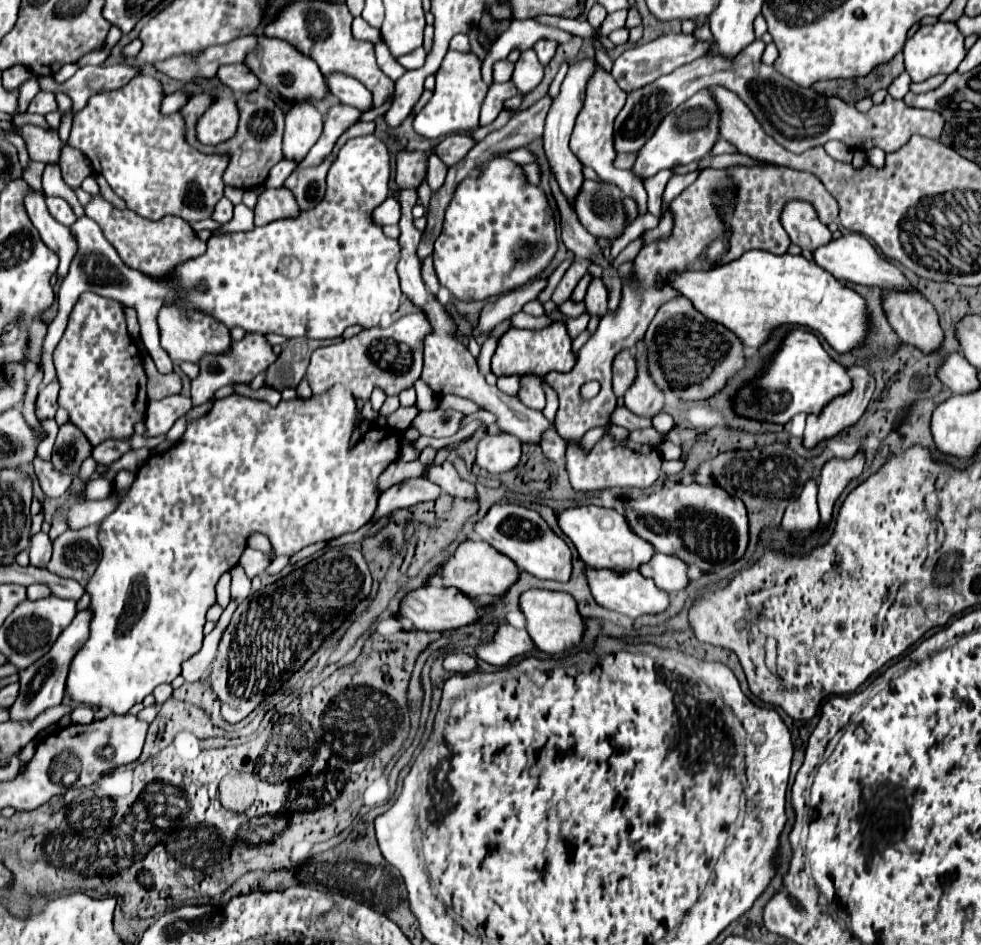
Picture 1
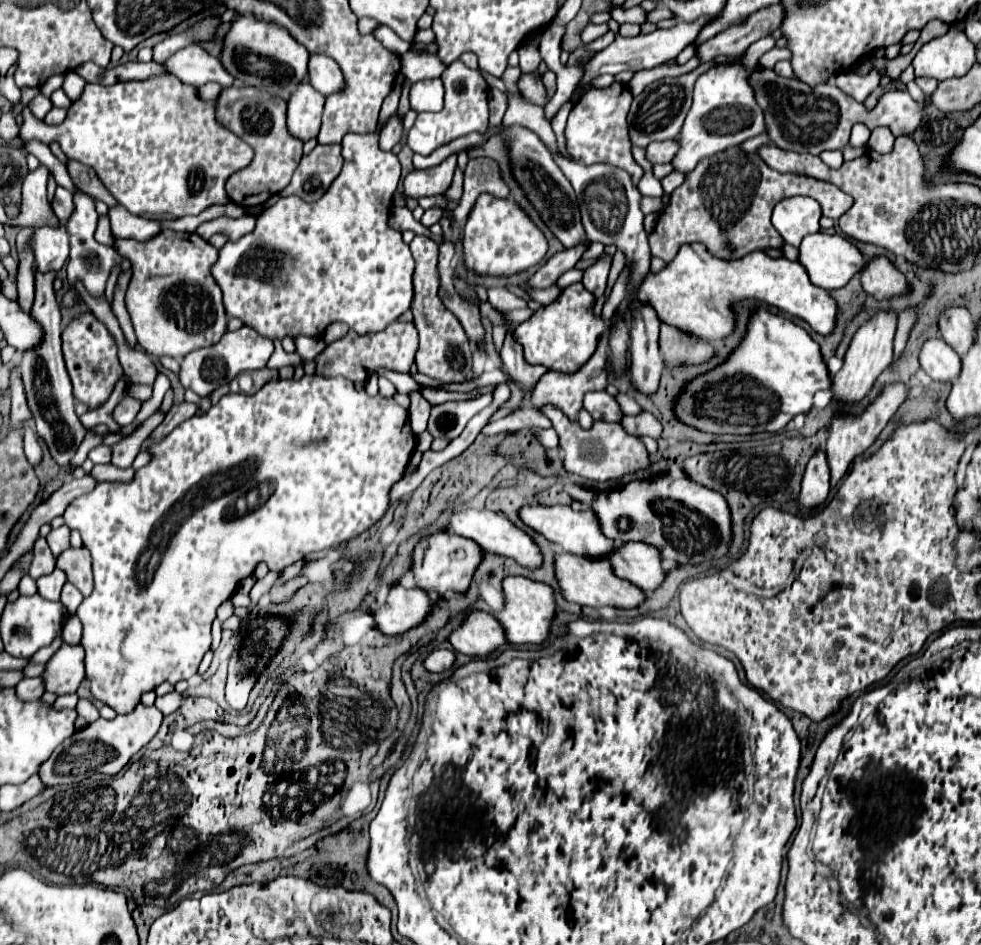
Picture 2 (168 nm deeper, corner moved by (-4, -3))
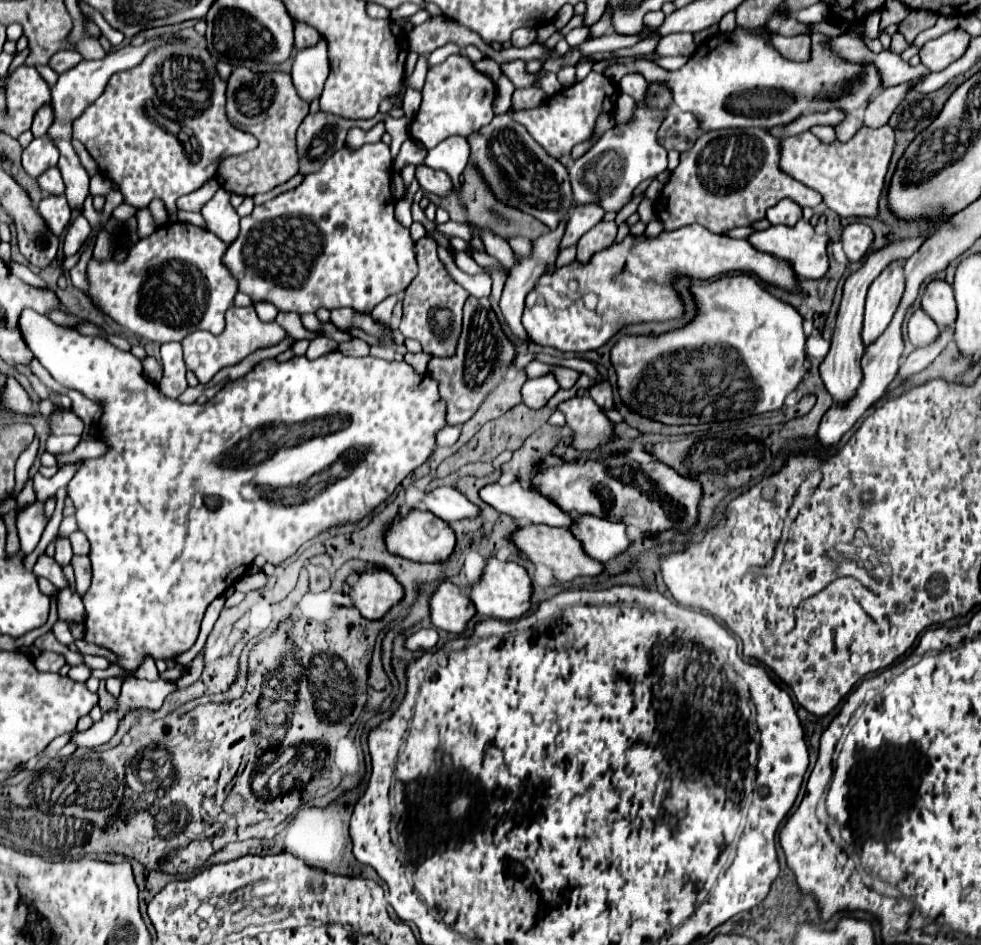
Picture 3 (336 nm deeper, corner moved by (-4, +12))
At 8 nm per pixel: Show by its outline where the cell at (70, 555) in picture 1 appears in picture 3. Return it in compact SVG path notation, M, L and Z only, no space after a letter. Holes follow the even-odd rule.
M73 556L71 566L75 568L77 594L83 596L83 592L87 592L87 588L91 586L91 562L89 562L89 556Z

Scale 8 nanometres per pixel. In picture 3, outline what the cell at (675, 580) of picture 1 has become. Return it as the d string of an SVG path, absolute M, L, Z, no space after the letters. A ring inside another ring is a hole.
M591 514L575 516L569 530L583 544L583 552L599 562L611 560L631 544L621 522L611 522Z

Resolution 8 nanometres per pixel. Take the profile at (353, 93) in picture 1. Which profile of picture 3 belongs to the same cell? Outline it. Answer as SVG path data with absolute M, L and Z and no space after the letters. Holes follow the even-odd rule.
M293 20L293 24L295 24L295 48L297 50L317 44L317 40L321 38L321 34L315 28L311 28L309 24L297 22L297 20Z

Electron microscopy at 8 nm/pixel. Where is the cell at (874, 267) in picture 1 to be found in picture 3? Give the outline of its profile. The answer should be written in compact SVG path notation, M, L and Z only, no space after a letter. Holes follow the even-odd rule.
M799 220L795 226L769 226L767 230L753 232L745 240L759 252L777 256L779 260L785 260L785 262L791 262L791 268L799 278L815 280L815 278L825 276L825 272L829 268L829 258L827 258L829 238L815 234L813 226L807 220Z

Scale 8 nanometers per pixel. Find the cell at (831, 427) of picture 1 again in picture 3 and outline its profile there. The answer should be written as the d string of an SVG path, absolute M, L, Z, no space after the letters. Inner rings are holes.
M893 260L879 278L873 280L867 304L865 304L865 326L863 326L863 342L871 344L891 322L899 300L905 292L905 276L903 276L905 260Z

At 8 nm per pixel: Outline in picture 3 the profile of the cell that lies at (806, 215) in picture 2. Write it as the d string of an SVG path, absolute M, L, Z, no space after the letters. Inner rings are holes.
M781 200L773 208L767 210L767 220L771 224L785 224L785 226L795 226L797 220L801 220L801 208L791 202L791 200Z

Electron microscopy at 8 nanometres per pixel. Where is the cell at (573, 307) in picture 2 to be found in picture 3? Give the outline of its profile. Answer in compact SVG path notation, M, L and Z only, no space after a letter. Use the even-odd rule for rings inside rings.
M693 224L673 232L661 232L657 238L627 234L623 242L595 252L587 264L575 260L551 274L543 274L525 298L523 328L537 344L551 346L561 352L583 354L601 348L623 324L681 318L683 304L671 286L675 276L685 274L697 280L707 280L731 270L755 272L765 282L777 284L785 290L799 290L791 264L783 264L783 260L757 252L747 240L733 240ZM571 280L577 282L577 290L569 288ZM545 288L567 298L567 308L559 310L549 304L543 296ZM589 292L599 298L595 310L587 310L583 304L583 296Z

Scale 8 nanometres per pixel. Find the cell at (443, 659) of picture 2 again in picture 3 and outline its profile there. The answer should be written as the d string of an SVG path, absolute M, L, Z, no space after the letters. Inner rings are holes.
M421 628L421 630L417 630L417 632L413 632L411 636L407 636L405 638L405 642L403 642L403 646L407 648L407 650L431 650L435 644L437 644L437 640L439 640L439 636L437 636L437 630L425 630L425 628Z

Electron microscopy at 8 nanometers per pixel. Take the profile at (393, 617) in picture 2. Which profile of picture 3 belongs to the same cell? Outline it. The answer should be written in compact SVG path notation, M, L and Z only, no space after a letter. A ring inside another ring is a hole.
M365 570L359 574L357 582L349 586L349 598L351 598L353 606L361 612L363 618L379 620L393 604L397 604L403 598L403 588L387 570L373 570L373 572Z

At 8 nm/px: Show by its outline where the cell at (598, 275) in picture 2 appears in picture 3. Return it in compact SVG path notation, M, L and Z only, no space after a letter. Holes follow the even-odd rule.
M601 220L599 224L595 224L595 228L591 228L589 232L585 232L585 236L579 238L577 260L587 262L595 252L611 246L615 242L615 234L617 234L617 224L615 222Z

